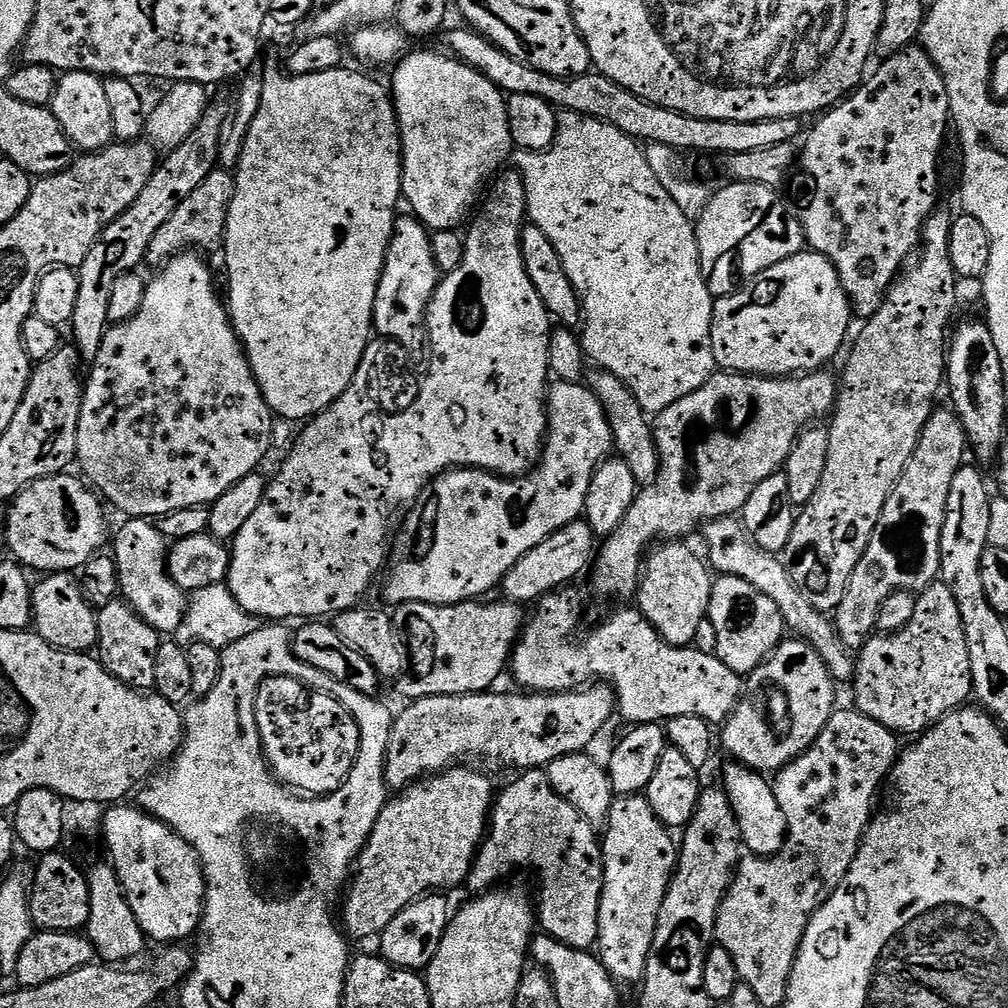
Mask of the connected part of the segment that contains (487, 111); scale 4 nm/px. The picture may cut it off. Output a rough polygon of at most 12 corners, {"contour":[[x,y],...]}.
{"contour":[[441,52],[390,83],[400,190],[459,229],[514,152],[505,93]]}

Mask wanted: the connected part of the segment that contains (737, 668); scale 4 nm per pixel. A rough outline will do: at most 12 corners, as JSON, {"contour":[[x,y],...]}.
{"contour":[[737,576],[713,583],[715,656],[742,678],[786,636],[775,602]]}

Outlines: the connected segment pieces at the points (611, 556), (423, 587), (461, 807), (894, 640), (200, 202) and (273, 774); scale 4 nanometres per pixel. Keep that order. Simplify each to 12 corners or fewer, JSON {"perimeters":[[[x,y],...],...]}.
{"perimeters":[[[828,370],[717,371],[654,420],[660,468],[599,545],[637,595],[657,542],[743,513],[836,406]],[[588,387],[547,389],[523,478],[436,477],[390,544],[385,605],[487,597],[583,517],[614,452]],[[468,766],[399,789],[346,884],[342,928],[379,937],[456,888],[492,780]],[[937,582],[856,656],[855,711],[915,738],[972,696]],[[217,166],[150,238],[147,263],[219,253],[235,175]],[[286,675],[254,689],[260,763],[286,798],[331,799],[359,728]]]}

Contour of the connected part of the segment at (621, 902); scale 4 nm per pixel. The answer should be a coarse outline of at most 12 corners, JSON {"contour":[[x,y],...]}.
{"contour":[[647,795],[602,828],[598,959],[644,979],[678,844]]}

